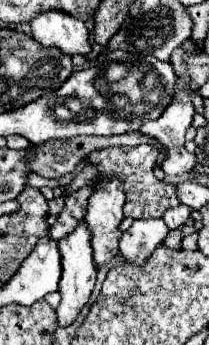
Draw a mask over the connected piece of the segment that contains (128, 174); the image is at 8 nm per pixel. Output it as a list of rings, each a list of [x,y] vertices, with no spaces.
[[[136,145],[136,147],[108,147],[102,151],[94,151],[88,161],[98,165],[98,175],[120,175],[124,179],[124,193],[126,193],[126,205],[124,215],[132,219],[150,219],[150,217],[162,217],[166,209],[178,205],[176,193],[172,193],[172,185],[158,181],[152,173],[154,163],[158,161],[158,149],[152,145]]]

